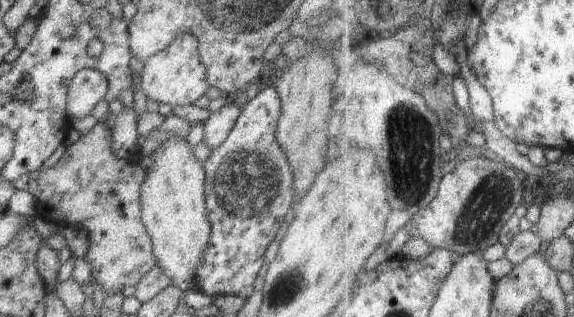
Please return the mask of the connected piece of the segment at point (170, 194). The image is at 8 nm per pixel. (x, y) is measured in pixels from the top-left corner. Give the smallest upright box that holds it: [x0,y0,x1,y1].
[139,132,211,292]

